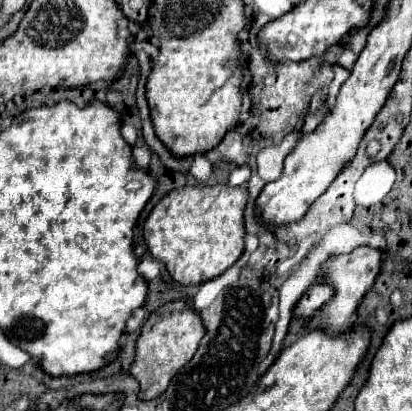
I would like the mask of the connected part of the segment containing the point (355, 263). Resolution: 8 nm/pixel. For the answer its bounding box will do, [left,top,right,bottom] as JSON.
[319,247,383,335]

